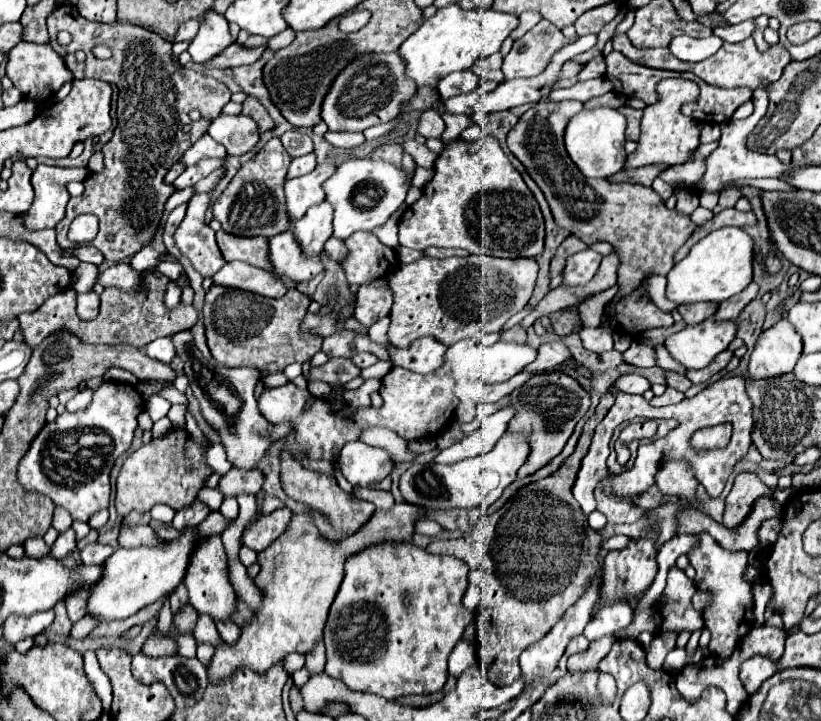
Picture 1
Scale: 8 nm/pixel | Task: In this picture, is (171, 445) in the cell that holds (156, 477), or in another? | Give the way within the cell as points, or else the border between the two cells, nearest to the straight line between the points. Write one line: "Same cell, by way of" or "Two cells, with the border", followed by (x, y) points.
Same cell, by way of (164, 461)

